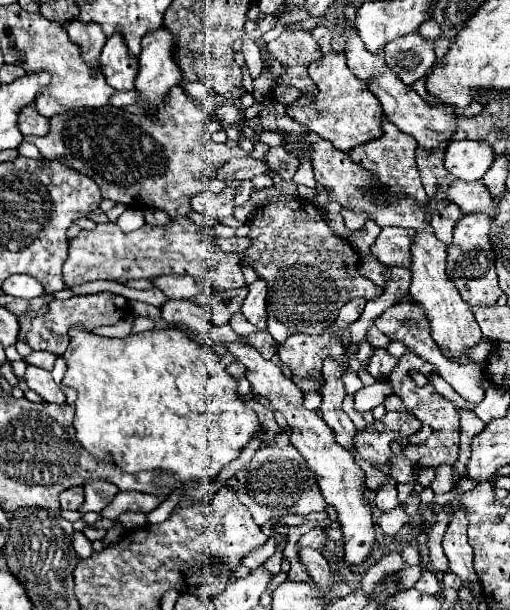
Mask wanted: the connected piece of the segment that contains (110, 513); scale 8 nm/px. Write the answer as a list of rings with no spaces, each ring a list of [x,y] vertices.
[[[120,491],[116,495],[116,499],[100,515],[104,519],[116,519],[124,512],[150,513],[160,503],[162,501],[152,497],[152,495],[144,495],[144,493],[136,493],[136,491]]]

